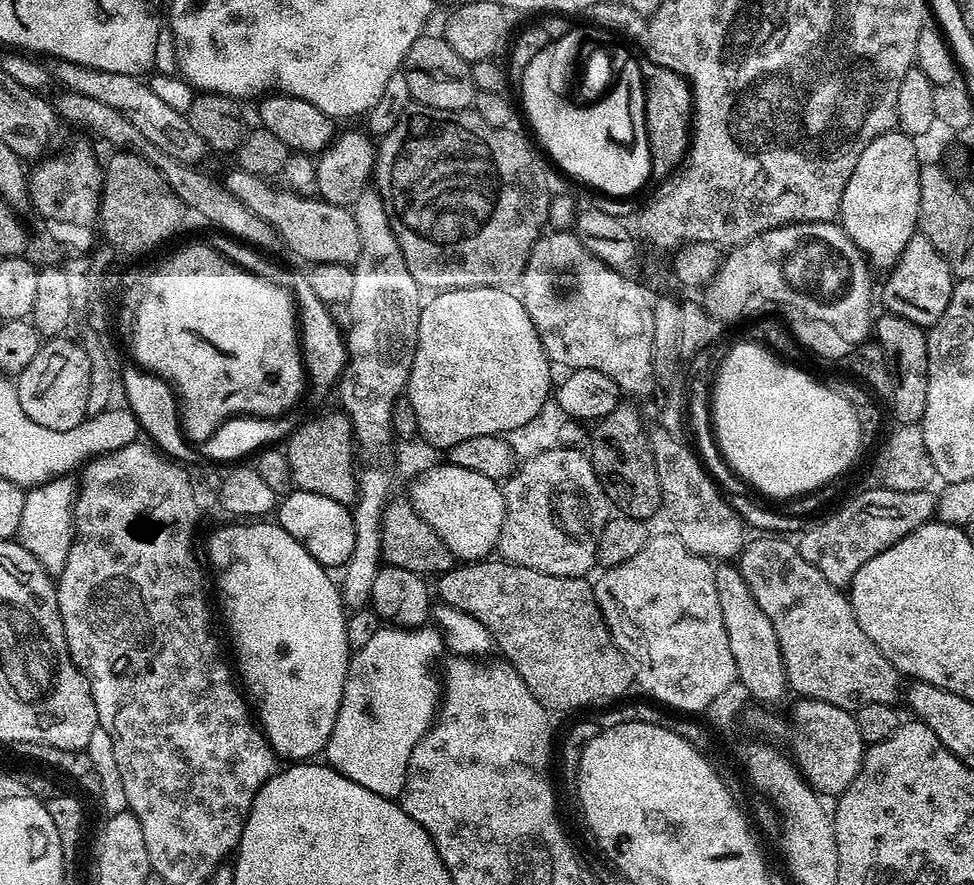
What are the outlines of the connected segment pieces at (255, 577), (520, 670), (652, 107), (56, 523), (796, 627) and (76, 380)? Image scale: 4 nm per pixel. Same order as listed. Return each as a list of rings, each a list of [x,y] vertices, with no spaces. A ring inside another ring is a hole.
[[[240,522],[237,528],[224,529],[218,536],[214,537],[208,550],[212,554],[212,564],[216,567],[216,584],[224,591],[224,608],[228,611],[228,628],[232,631],[232,636],[236,639],[236,656],[240,659],[238,664],[238,676],[243,687],[250,693],[251,699],[256,699],[255,707],[258,709],[258,723],[272,743],[277,757],[288,762],[308,762],[325,751],[328,746],[328,739],[334,730],[334,722],[338,718],[338,710],[342,706],[342,694],[344,693],[344,683],[348,677],[348,661],[350,659],[350,649],[348,646],[348,621],[346,619],[346,609],[344,603],[340,601],[340,589],[337,581],[331,580],[329,569],[323,564],[319,564],[314,557],[304,549],[303,544],[295,536],[291,536],[279,523],[264,524],[268,522]]]
[[[485,558],[483,560],[474,560],[471,562],[457,563],[448,572],[439,573],[440,581],[434,584],[434,588],[440,591],[439,599],[443,603],[451,605],[452,608],[461,608],[466,614],[470,614],[474,618],[478,618],[478,622],[482,622],[482,626],[486,626],[486,630],[492,636],[495,647],[500,648],[500,652],[505,661],[511,664],[512,668],[520,677],[522,682],[526,682],[526,686],[530,690],[530,694],[534,694],[534,698],[538,698],[538,702],[544,708],[560,712],[568,712],[571,708],[588,708],[591,704],[600,704],[596,706],[604,706],[609,702],[619,701],[628,691],[631,690],[632,684],[634,688],[634,665],[628,659],[625,649],[621,647],[617,641],[613,640],[612,632],[608,629],[608,623],[604,620],[604,616],[600,613],[600,602],[598,592],[595,592],[587,583],[589,582],[583,576],[551,576],[545,572],[538,570],[530,570],[526,566],[518,566],[510,564],[503,558]]]
[[[647,58],[639,61],[640,77],[644,80],[644,121],[652,163],[651,179],[667,178],[684,161],[690,143],[692,127],[692,90],[687,80],[666,66],[658,66]]]
[[[57,478],[29,489],[25,499],[16,533],[17,541],[38,558],[41,565],[51,576],[58,576],[65,566],[66,554],[72,544],[74,525],[72,506],[74,503],[74,486],[67,479]]]
[[[760,534],[757,537],[757,540],[749,539],[741,549],[738,567],[758,606],[762,606],[766,618],[770,618],[774,634],[778,634],[787,687],[791,691],[793,688],[797,697],[830,702],[830,706],[849,710],[870,706],[870,702],[895,705],[900,696],[902,674],[881,654],[878,646],[866,638],[866,630],[858,626],[851,599],[841,589],[826,582],[826,578],[822,578],[822,574],[810,566],[806,558],[802,558],[799,547],[788,541],[791,539],[780,534]]]
[[[45,339],[40,345],[38,354],[34,354],[30,366],[26,366],[26,370],[22,370],[14,380],[18,402],[22,402],[22,410],[26,410],[26,418],[38,422],[38,426],[46,426],[46,430],[69,432],[88,416],[90,359],[79,342],[68,339]]]

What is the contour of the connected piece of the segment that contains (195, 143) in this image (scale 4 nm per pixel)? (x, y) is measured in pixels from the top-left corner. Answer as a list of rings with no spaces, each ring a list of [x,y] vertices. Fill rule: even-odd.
[[[70,63],[63,84],[69,91],[86,95],[94,100],[108,104],[108,106],[125,115],[134,128],[140,132],[154,146],[158,146],[164,153],[177,159],[182,164],[196,166],[210,154],[208,144],[204,143],[194,128],[190,126],[188,117],[183,112],[171,109],[158,94],[154,94],[152,87],[143,79],[132,75],[98,71],[84,67],[81,64]]]

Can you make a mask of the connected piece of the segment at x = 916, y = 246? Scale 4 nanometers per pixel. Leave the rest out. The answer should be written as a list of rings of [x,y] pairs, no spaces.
[[[917,234],[910,242],[906,242],[902,254],[896,259],[887,276],[884,304],[891,315],[899,320],[914,322],[925,330],[931,329],[932,325],[940,321],[952,297],[954,277],[942,254],[938,254],[938,250],[934,250],[934,246],[930,246],[924,236]]]

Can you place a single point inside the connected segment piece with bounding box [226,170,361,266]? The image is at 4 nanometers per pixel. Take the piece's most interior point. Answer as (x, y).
(323, 233)

